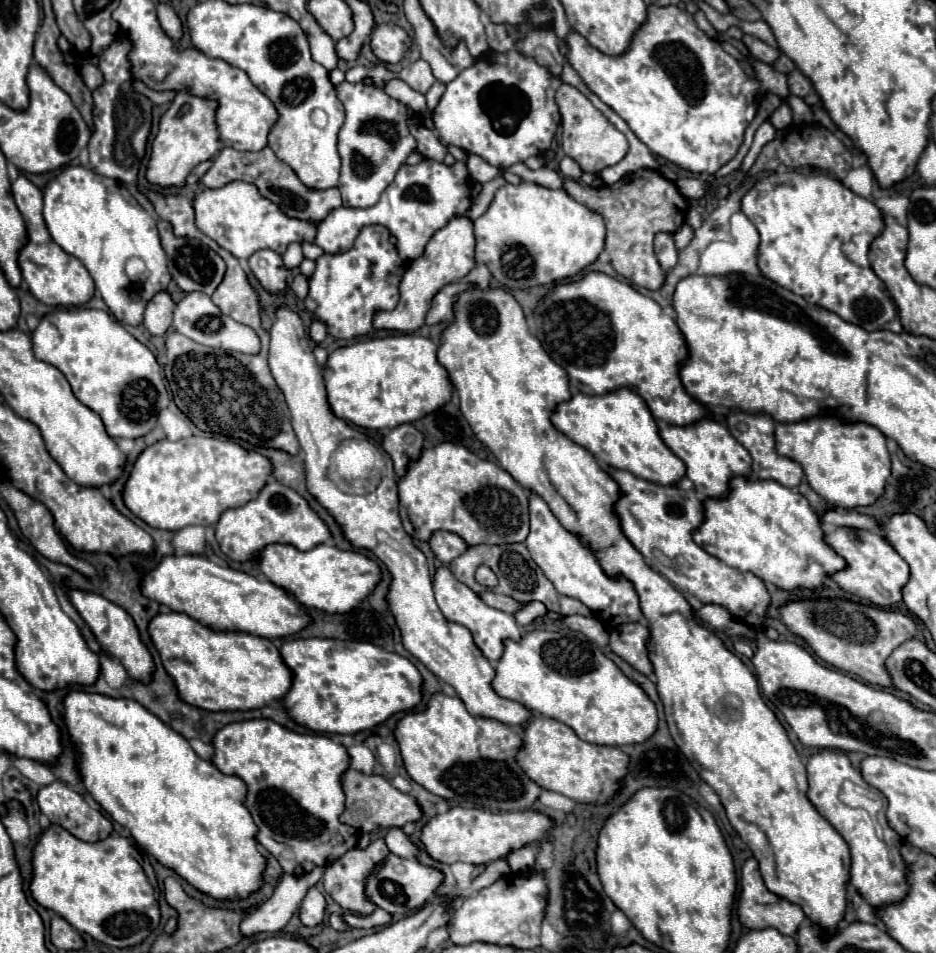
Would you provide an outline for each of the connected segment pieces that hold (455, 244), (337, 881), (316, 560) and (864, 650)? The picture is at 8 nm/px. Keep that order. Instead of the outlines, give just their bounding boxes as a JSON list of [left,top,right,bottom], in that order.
[[373,216,475,332],[323,838,389,916],[257,544,383,614],[781,600,917,688]]

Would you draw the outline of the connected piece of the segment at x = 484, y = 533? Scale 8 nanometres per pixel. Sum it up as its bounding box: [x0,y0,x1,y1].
[399,442,529,546]

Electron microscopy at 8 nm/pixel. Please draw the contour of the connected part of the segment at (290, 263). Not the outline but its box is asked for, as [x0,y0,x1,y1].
[283,244,303,268]

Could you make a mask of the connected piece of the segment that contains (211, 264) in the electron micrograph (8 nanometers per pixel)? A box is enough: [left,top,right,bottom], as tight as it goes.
[157,220,225,296]

